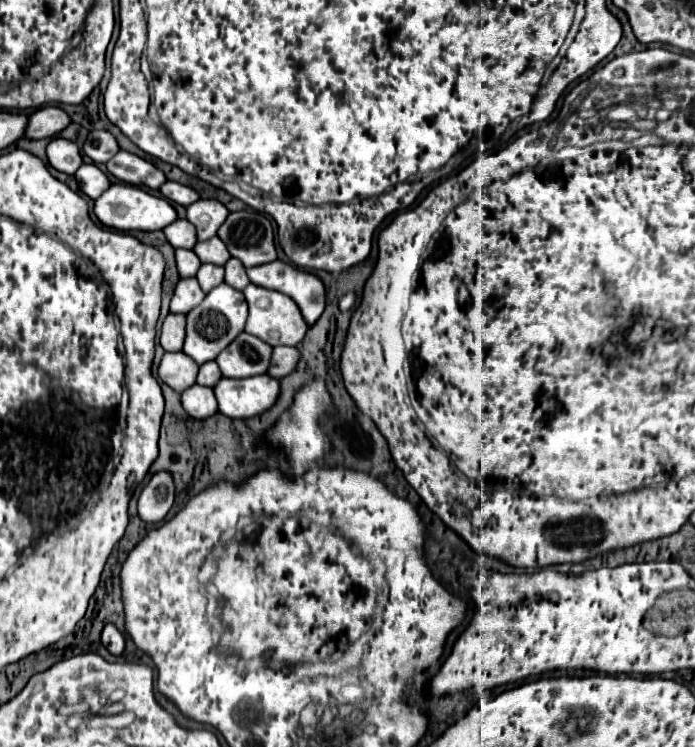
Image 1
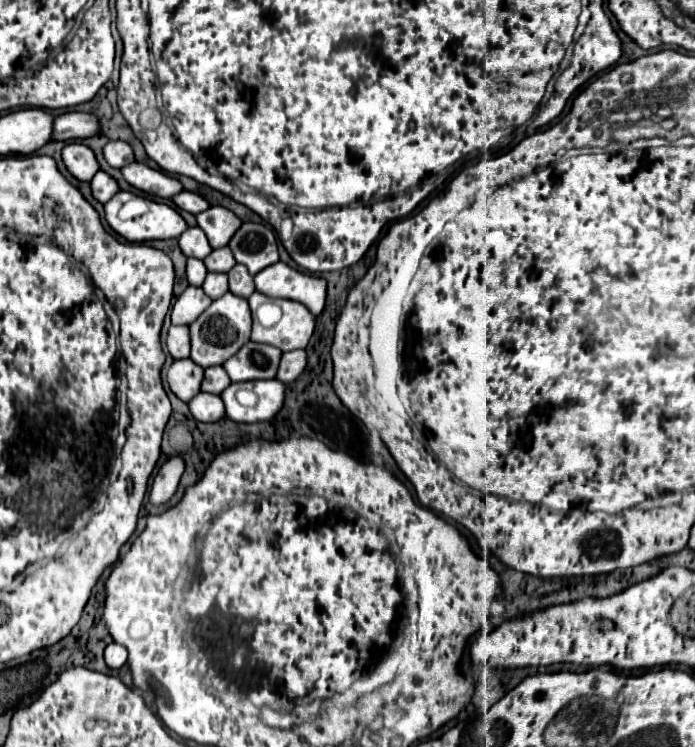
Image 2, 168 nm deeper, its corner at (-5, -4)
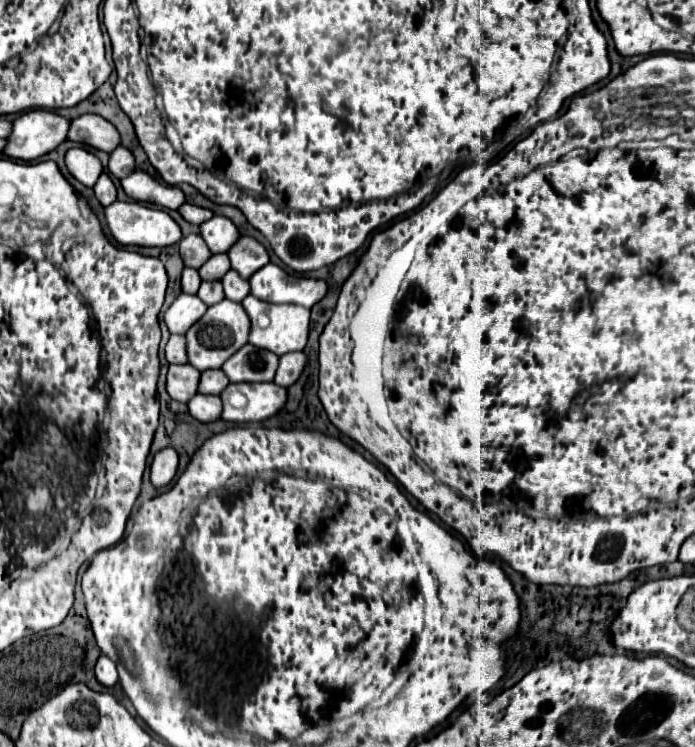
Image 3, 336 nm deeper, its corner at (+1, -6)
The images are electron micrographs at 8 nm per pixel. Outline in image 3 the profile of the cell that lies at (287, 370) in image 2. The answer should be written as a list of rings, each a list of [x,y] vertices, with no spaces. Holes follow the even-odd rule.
[[[304,352],[284,354],[284,356],[280,358],[280,366],[278,366],[278,370],[276,370],[274,382],[276,382],[278,386],[284,386],[284,388],[286,388],[286,386],[292,386],[292,384],[298,380],[304,364],[306,364]]]

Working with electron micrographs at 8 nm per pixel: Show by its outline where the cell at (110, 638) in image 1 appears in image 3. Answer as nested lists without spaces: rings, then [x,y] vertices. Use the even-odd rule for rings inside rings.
[[[102,654],[96,662],[96,678],[100,684],[104,686],[114,686],[118,682],[118,672],[116,672],[116,664],[106,656]]]

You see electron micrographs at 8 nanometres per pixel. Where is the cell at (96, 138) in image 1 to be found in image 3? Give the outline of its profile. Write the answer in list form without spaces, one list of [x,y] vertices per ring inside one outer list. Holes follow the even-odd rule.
[[[118,146],[112,154],[110,154],[110,162],[108,162],[108,170],[110,174],[114,174],[116,178],[126,178],[130,172],[134,172],[134,156],[128,148]]]

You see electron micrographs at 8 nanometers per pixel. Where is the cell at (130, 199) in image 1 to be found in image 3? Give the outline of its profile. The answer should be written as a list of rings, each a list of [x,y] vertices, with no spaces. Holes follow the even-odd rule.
[[[112,202],[104,208],[106,224],[114,236],[114,240],[122,246],[172,246],[182,238],[180,226],[170,218],[168,212],[158,208],[142,206],[140,202]]]

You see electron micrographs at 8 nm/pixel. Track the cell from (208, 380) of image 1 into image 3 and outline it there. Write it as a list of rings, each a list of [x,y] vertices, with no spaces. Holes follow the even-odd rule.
[[[204,370],[198,392],[200,394],[220,394],[230,382],[226,380],[226,374],[222,370]]]

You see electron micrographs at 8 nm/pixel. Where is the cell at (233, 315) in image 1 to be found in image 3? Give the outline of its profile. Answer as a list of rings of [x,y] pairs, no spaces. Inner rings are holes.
[[[224,298],[222,302],[210,306],[206,314],[186,332],[188,362],[200,372],[220,368],[234,352],[238,352],[248,342],[248,332],[250,332],[250,318],[246,316],[242,304]]]

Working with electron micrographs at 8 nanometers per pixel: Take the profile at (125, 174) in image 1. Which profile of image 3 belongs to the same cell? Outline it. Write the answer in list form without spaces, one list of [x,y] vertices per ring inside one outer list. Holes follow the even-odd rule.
[[[142,170],[132,172],[120,182],[122,182],[124,192],[138,202],[150,202],[150,204],[158,204],[170,210],[178,210],[184,204],[184,192],[178,186],[158,182],[156,178],[148,176]]]

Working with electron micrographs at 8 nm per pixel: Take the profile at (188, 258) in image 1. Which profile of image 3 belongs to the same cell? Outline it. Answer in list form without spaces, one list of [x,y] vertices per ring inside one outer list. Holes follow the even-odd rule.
[[[184,268],[182,270],[182,292],[186,294],[196,294],[198,288],[200,288],[200,276],[198,276],[198,270],[194,268]]]

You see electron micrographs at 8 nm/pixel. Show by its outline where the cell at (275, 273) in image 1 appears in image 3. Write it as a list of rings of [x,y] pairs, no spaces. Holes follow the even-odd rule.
[[[266,264],[248,280],[252,296],[266,302],[288,302],[312,308],[326,294],[326,282],[314,278],[292,276],[276,264]]]

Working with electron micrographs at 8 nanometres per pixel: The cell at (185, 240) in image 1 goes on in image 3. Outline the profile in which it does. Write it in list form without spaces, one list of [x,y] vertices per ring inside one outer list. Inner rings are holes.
[[[190,234],[180,240],[180,256],[186,266],[200,268],[212,256],[212,252],[200,234]]]

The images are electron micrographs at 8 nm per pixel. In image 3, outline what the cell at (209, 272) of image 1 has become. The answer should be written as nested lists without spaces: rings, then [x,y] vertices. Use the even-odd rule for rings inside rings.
[[[212,280],[212,282],[202,282],[200,290],[198,290],[198,298],[212,306],[218,304],[220,300],[224,300],[224,290],[222,290],[222,282],[220,280]]]

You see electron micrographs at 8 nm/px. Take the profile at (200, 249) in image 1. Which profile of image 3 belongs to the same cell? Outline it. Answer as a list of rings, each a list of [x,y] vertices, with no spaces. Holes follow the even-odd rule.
[[[214,254],[206,264],[198,268],[202,280],[220,280],[230,270],[230,260],[226,254]]]

